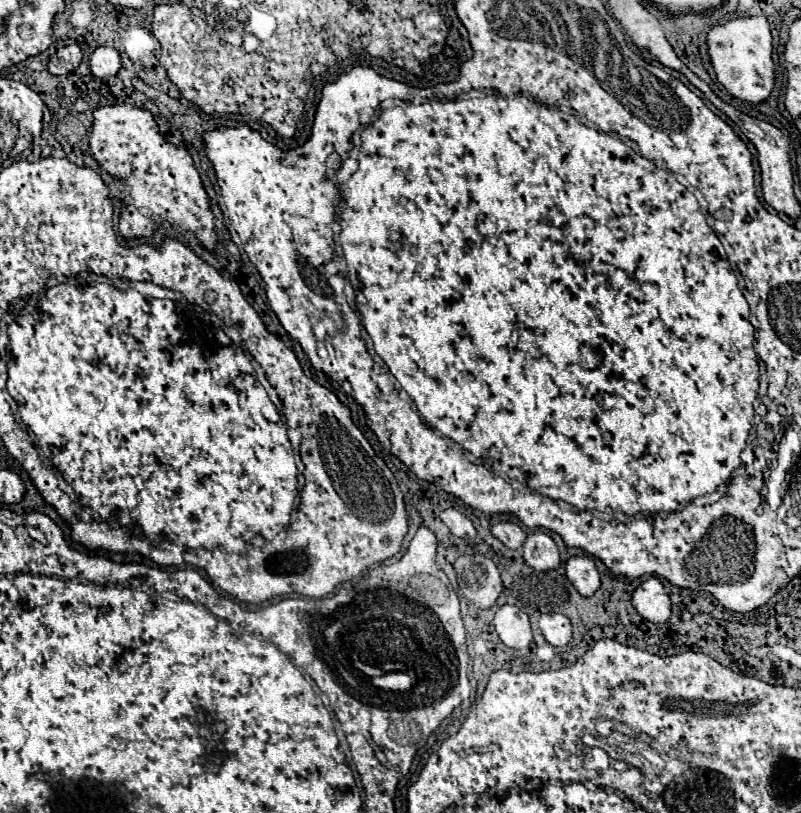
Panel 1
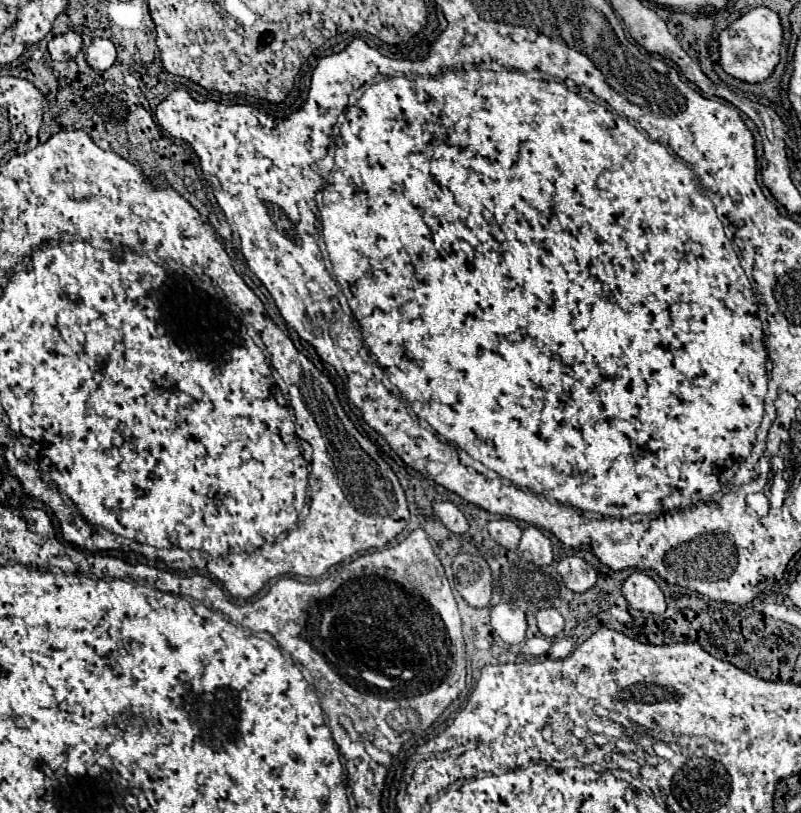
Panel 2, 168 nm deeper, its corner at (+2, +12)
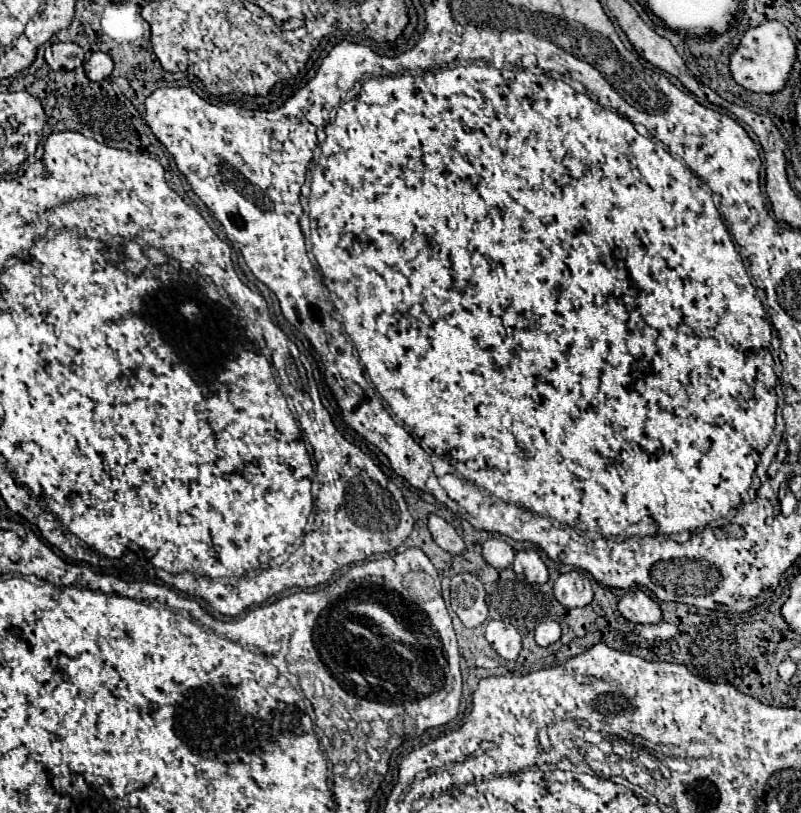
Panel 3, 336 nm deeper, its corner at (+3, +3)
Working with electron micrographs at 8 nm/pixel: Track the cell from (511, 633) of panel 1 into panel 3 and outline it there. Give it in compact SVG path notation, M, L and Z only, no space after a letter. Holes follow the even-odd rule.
M490 621L486 625L486 641L506 661L514 661L522 649L520 633L506 621Z

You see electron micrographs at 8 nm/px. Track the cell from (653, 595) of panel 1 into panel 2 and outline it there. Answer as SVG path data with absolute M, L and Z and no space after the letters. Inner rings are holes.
M633 572L623 588L621 588L625 600L631 608L641 610L645 614L663 614L665 612L665 596L657 582L645 574L645 572Z

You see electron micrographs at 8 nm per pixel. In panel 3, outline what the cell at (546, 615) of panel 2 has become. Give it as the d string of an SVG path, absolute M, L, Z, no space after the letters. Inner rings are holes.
M546 621L546 623L540 623L540 625L536 627L536 643L538 643L540 647L550 647L550 645L554 645L558 639L560 639L560 627L558 627L558 623Z

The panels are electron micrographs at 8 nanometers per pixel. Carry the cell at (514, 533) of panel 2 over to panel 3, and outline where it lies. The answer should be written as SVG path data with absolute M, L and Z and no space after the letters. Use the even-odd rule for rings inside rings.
M492 537L482 545L482 557L496 569L508 569L514 561L514 549L500 537Z

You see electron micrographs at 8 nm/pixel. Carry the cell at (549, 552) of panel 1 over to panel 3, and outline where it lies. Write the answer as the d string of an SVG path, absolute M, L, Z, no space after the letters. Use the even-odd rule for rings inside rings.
M518 551L512 569L516 575L520 575L528 583L546 583L548 581L548 569L536 551Z

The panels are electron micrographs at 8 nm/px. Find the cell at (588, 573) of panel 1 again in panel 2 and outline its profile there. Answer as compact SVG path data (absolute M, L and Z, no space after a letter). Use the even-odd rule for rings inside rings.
M567 556L557 566L565 586L573 592L585 592L597 582L597 572L579 556Z

